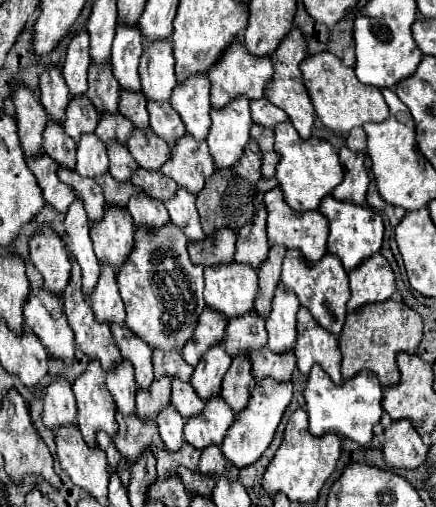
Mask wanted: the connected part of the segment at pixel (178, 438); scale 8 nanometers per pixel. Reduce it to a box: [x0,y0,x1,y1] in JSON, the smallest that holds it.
[157,405,185,453]

